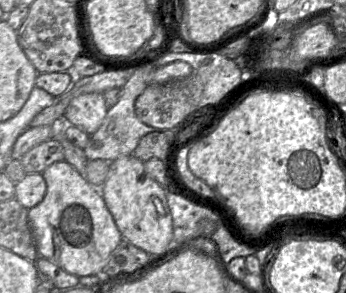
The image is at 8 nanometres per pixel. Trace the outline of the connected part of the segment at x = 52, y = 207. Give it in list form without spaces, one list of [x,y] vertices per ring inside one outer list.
[[[67,161],[55,162],[42,175],[47,192],[44,199],[28,210],[28,220],[40,257],[44,257],[78,277],[101,274],[122,234],[104,198]]]

